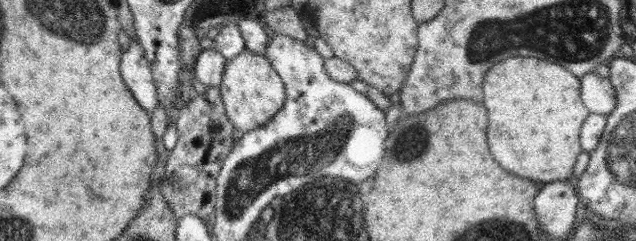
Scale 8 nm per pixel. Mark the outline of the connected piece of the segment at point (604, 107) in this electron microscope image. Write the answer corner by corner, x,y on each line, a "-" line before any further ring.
590,72
579,80
580,97
589,113
607,116
616,107
616,92
609,78

